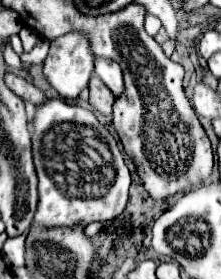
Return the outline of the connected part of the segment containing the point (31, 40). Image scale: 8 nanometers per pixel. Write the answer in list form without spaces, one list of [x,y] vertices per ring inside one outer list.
[[[23,27],[23,29],[19,31],[19,37],[21,37],[21,41],[23,41],[23,51],[25,51],[25,53],[29,53],[29,51],[35,47],[37,39],[39,39],[29,27]]]

